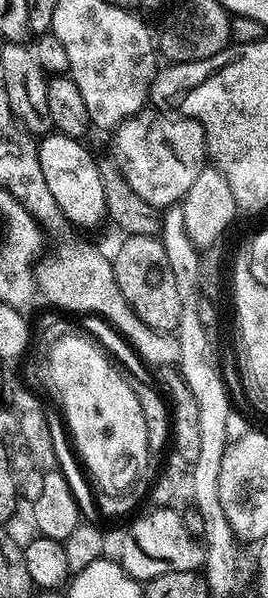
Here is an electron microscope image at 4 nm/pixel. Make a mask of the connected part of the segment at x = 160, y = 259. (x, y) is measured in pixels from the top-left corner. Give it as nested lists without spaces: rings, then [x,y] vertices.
[[[125,236],[122,240],[116,255],[114,253],[112,257],[119,296],[128,299],[127,306],[151,329],[163,333],[175,332],[180,325],[184,297],[170,268],[164,245],[159,238],[150,236]]]

